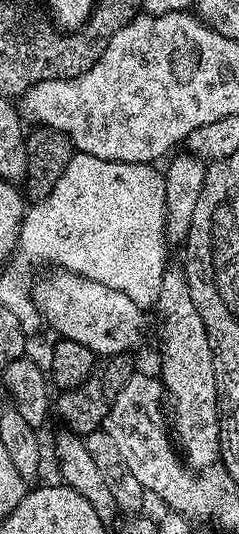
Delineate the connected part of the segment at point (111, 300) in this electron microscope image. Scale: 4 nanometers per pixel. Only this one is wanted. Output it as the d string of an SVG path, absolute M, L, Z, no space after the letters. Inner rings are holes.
M56 272L52 282L46 282L40 287L35 287L34 297L37 309L40 311L43 321L48 322L57 330L60 338L78 340L78 344L86 344L97 356L124 356L132 350L144 338L144 314L145 307L134 304L130 296L118 292L114 288L106 288L106 284L98 284L89 278L82 278L78 274Z

